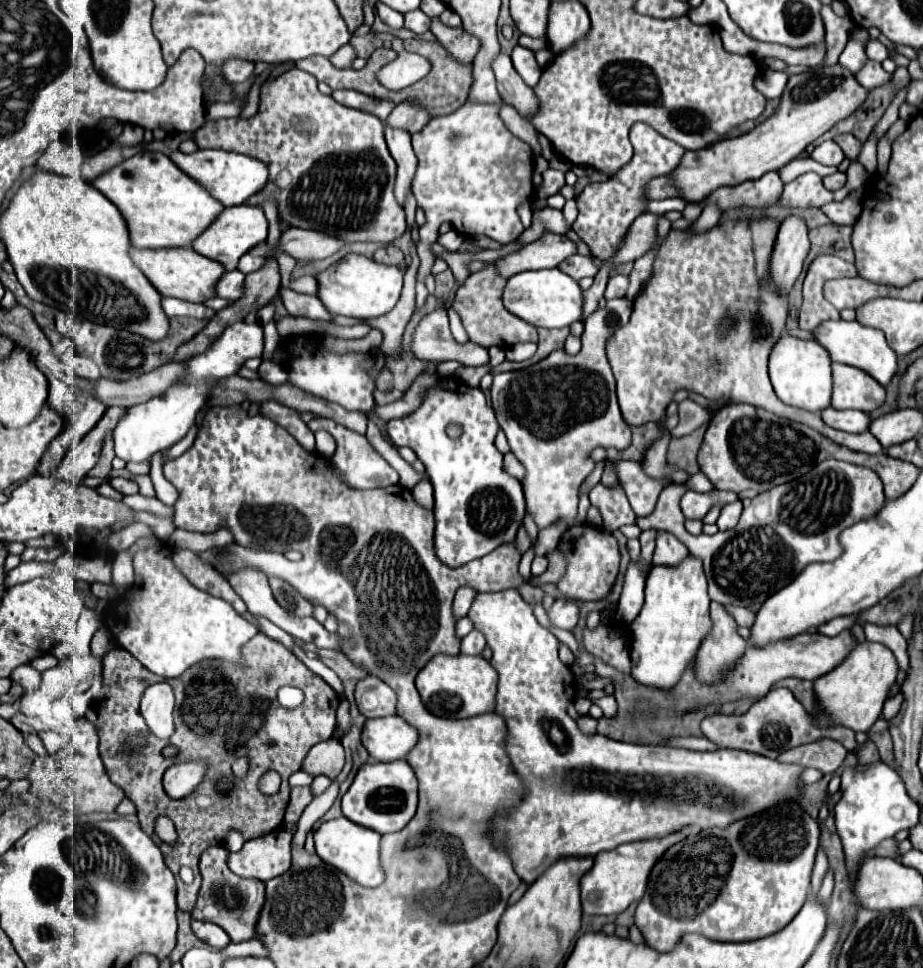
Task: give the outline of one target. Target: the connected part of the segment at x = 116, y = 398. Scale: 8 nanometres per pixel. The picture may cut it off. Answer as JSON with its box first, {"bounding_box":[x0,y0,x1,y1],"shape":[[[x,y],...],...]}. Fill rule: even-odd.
{"bounding_box":[92,363,184,409],"shape":[[[168,363],[168,365],[162,365],[160,369],[154,369],[150,373],[144,373],[128,381],[98,379],[94,383],[92,395],[100,399],[106,407],[126,409],[164,393],[176,379],[180,379],[182,373],[184,373],[184,367],[180,363]]]}

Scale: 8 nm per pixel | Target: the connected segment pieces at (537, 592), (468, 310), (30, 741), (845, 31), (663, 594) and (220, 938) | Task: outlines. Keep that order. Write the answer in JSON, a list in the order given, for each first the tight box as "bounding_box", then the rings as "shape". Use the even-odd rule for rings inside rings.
[{"bounding_box":[518,583,544,603],"shape":[[[522,583],[522,585],[518,587],[518,593],[520,593],[528,603],[540,603],[540,601],[542,601],[542,595],[544,595],[542,589],[538,589],[538,587],[530,585],[530,583]]]},{"bounding_box":[452,263,538,348],"shape":[[[488,263],[482,271],[472,273],[464,285],[456,291],[456,297],[452,301],[452,309],[460,315],[464,329],[468,331],[468,337],[472,343],[478,343],[482,347],[508,348],[522,341],[534,341],[538,343],[538,331],[534,325],[526,323],[524,319],[512,315],[504,303],[502,303],[502,291],[506,287],[506,277],[502,277],[494,263]]]},{"bounding_box":[24,730,47,757],"shape":[[[38,730],[36,731],[36,733],[29,733],[30,735],[26,735],[24,734],[24,739],[27,743],[27,745],[38,755],[38,757],[42,757],[44,755],[47,755],[47,751],[45,750],[43,743],[41,741],[41,739],[38,737],[38,735],[34,735],[37,734],[37,732],[39,732]]]},{"bounding_box":[822,5,854,67],"shape":[[[828,5],[822,7],[822,19],[826,27],[826,57],[822,67],[826,67],[838,63],[838,57],[850,37],[850,31],[854,29],[854,21],[850,19],[850,15],[838,17]]]},{"bounding_box":[630,555,712,689],"shape":[[[689,555],[676,567],[662,567],[654,565],[646,579],[646,601],[640,615],[632,621],[632,643],[630,643],[630,657],[632,657],[632,677],[648,687],[662,687],[670,689],[678,683],[686,665],[694,659],[704,635],[710,631],[712,621],[708,615],[710,597],[706,587],[706,576],[702,561]]]},{"bounding_box":[192,921,230,949],"shape":[[[192,921],[192,931],[196,933],[196,937],[216,949],[224,949],[228,943],[230,943],[230,937],[228,933],[214,925],[214,923],[206,923],[206,921]]]}]

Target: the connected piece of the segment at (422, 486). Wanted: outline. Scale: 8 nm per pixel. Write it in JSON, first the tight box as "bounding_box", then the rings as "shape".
{"bounding_box":[412,479,434,509],"shape":[[[422,479],[414,489],[412,489],[412,497],[418,505],[422,505],[424,509],[432,509],[434,507],[434,493],[432,493],[432,485],[428,479]]]}

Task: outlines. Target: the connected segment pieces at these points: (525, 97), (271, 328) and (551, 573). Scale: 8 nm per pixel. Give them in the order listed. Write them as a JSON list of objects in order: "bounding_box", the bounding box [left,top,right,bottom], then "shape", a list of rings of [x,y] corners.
[{"bounding_box":[492,51,538,117],"shape":[[[500,51],[494,61],[492,61],[492,71],[496,75],[496,83],[498,83],[498,93],[500,97],[516,107],[522,117],[528,117],[532,113],[536,113],[538,109],[538,101],[534,91],[520,79],[520,75],[516,73],[516,69],[512,67],[510,55],[506,55],[504,51]]]},{"bounding_box":[262,321,280,359],"shape":[[[268,321],[262,327],[264,327],[264,359],[270,359],[280,341],[280,335],[276,329],[276,321]]]},{"bounding_box":[533,551,564,586],"shape":[[[552,551],[546,557],[548,557],[550,565],[548,565],[548,569],[546,569],[544,575],[533,577],[535,586],[545,583],[556,583],[562,577],[562,573],[564,573],[564,559],[562,559],[562,555],[558,551]]]}]

